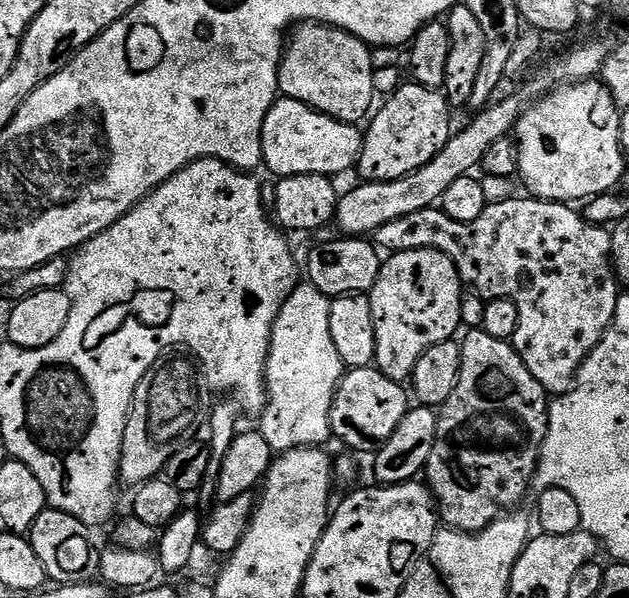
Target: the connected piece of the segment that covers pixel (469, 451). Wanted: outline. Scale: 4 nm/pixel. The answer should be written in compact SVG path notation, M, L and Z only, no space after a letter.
M470 329L466 338L460 339L461 371L455 384L455 392L440 407L437 416L437 435L431 448L431 456L423 471L424 481L433 492L439 518L446 527L466 530L476 534L487 528L503 512L512 511L525 498L534 485L537 461L543 448L543 440L549 427L550 399L543 384L527 372L527 364L513 347L512 341L504 342L495 336L487 336L483 329Z

